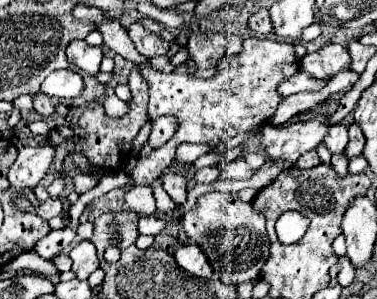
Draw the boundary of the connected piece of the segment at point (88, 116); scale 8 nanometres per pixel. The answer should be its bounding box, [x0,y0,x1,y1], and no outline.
[74,67,148,169]

